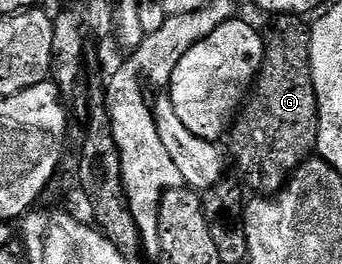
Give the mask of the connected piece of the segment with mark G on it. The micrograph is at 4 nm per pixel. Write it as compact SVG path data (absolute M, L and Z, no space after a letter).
M279 20L268 33L264 60L241 113L229 130L231 154L259 196L274 196L317 150L319 101L311 75L311 39L306 21Z

